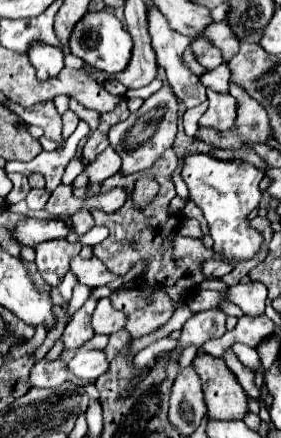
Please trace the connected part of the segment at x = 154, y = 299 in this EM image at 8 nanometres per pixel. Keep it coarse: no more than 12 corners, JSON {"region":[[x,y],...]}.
{"region":[[163,289],[111,295],[127,315],[125,329],[141,337],[173,317]]}

